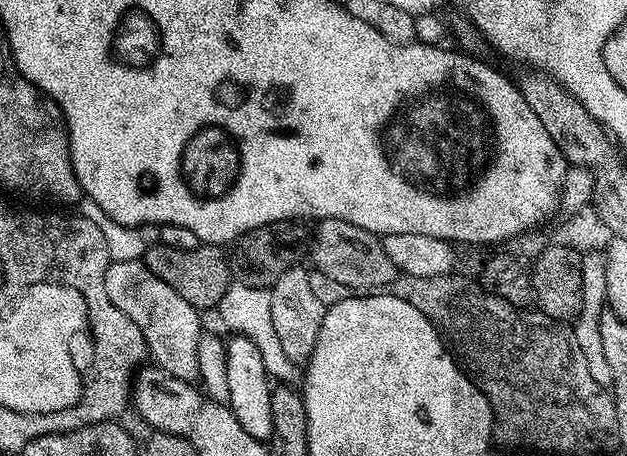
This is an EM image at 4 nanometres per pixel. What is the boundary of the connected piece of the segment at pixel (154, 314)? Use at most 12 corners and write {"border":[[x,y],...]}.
{"border":[[109,261],[103,294],[165,374],[197,377],[202,314],[143,261]]}

